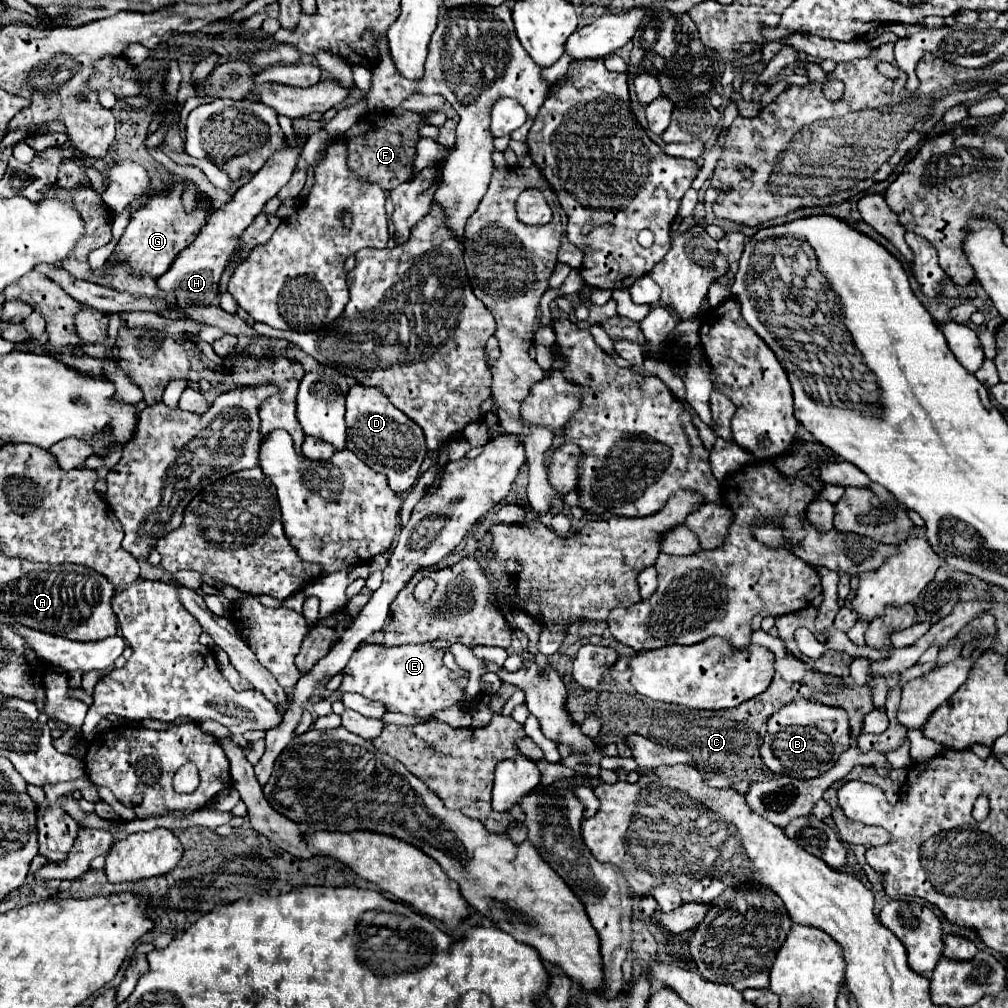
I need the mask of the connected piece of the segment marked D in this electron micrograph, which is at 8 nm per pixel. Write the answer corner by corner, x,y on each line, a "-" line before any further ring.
353,385
347,393
347,449
357,453
357,457
371,465
375,471
383,471
389,477
389,485
395,493
405,493
417,479
421,461
427,455
427,443
423,429
415,425
405,413
399,413
387,397
375,387

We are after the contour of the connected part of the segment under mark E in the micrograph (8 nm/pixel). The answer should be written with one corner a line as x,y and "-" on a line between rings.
361,645
355,649
351,661
343,669
345,679
339,687
341,693
361,693
371,701
381,701
387,711
403,713
409,717
431,719
435,711
443,711
451,705
465,701
465,691
455,683
449,669
443,665
443,651
423,645

